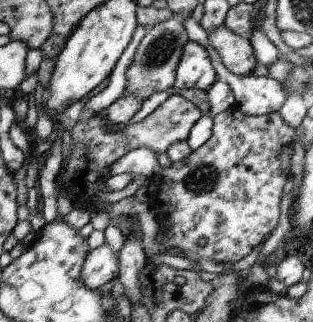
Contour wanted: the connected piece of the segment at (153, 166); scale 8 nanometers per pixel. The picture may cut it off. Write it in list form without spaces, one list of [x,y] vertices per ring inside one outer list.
[[[138,148],[122,155],[110,165],[110,176],[118,173],[129,173],[134,175],[146,175],[147,178],[161,171],[160,163],[156,158],[156,152],[149,148]]]

